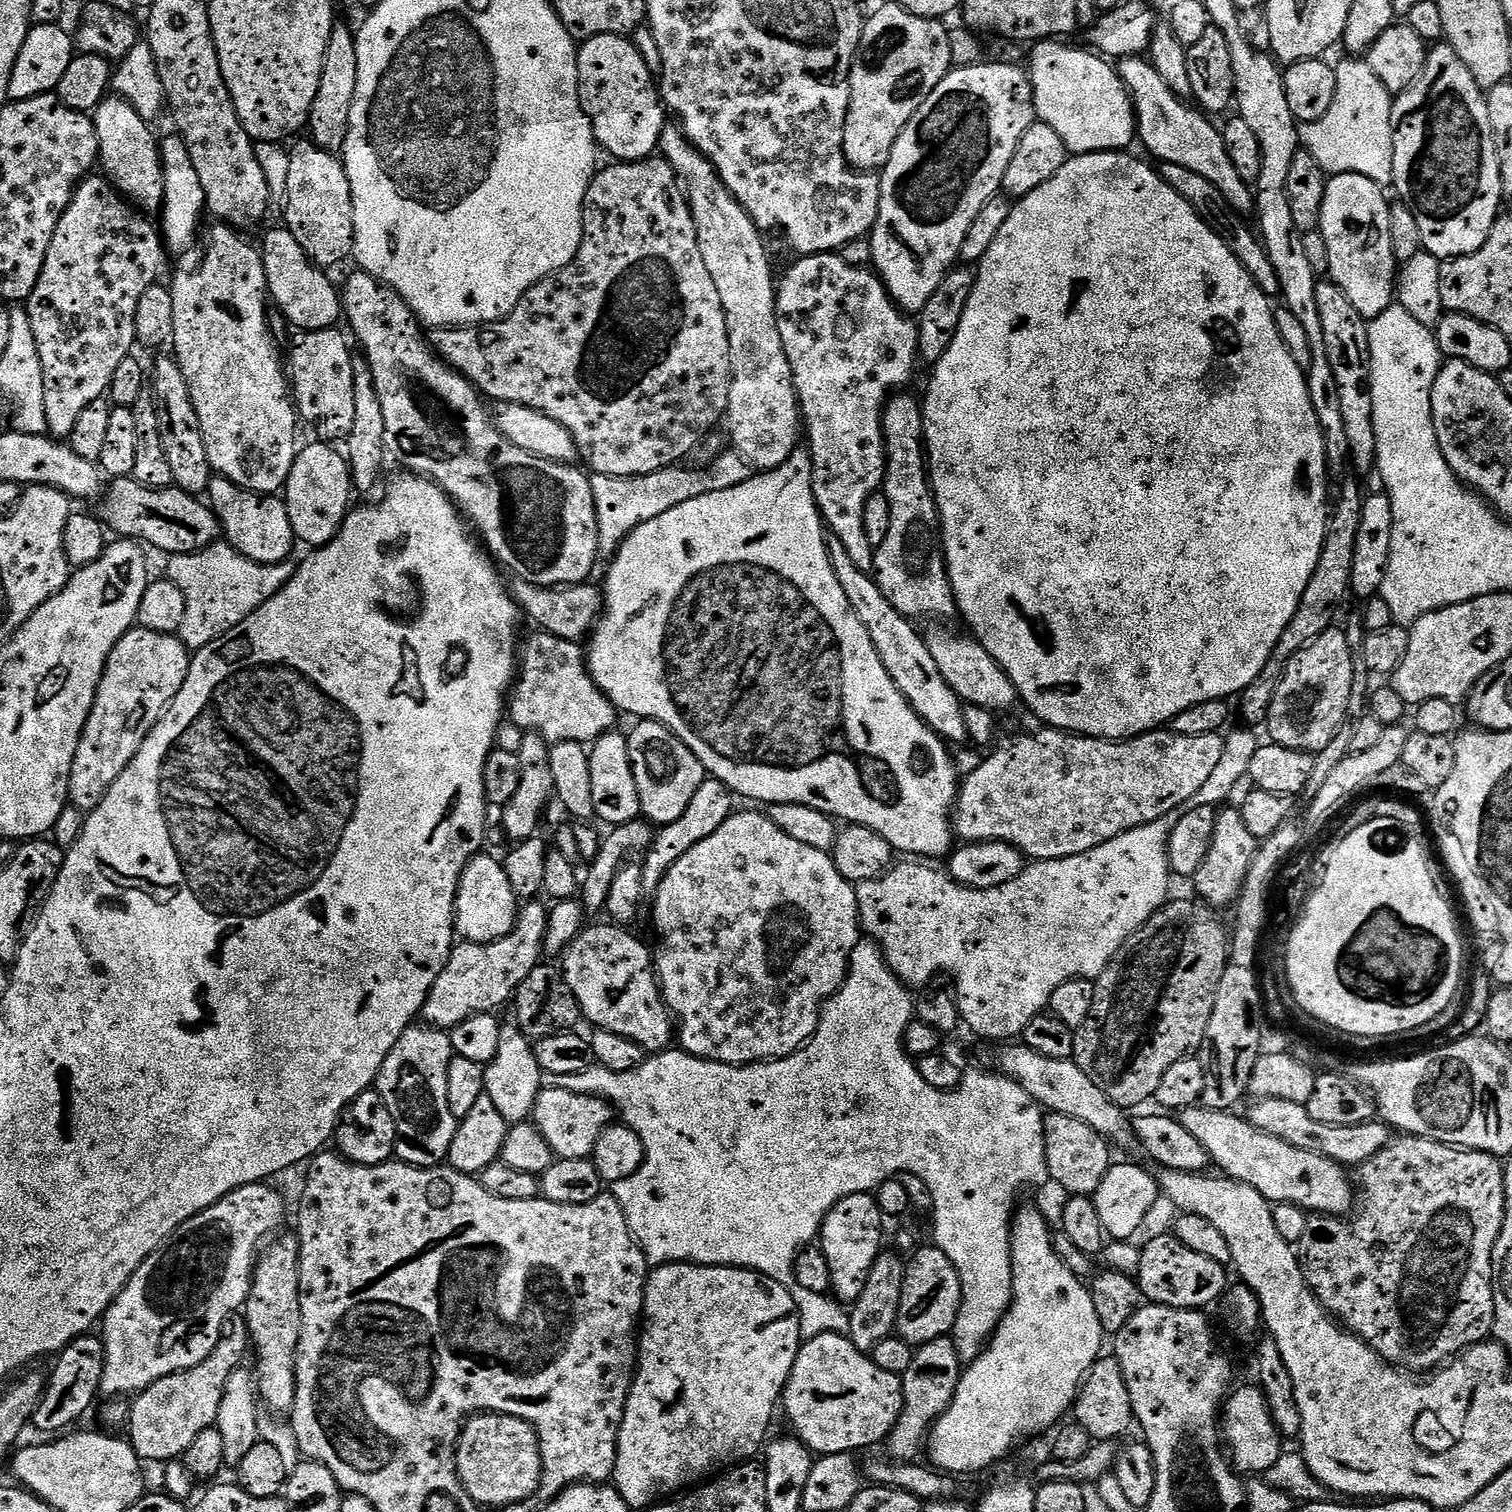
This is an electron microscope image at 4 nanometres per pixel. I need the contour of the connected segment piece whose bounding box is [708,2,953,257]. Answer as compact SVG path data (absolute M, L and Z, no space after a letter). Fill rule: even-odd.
M890 2L886 6L882 6L882 10L878 10L878 14L867 17L863 21L860 48L856 52L856 60L852 64L852 73L848 79L850 82L850 102L848 103L846 126L844 127L844 156L712 156L709 158L708 161L712 164L712 169L720 176L720 181L726 190L744 208L748 217L752 219L761 233L768 234L771 228L781 228L784 231L785 238L788 239L789 246L796 251L797 257L817 256L823 252L836 254L839 253L842 246L846 246L846 242L863 240L871 233L878 218L880 177L876 174L871 176L868 172L874 171L873 173L875 173L877 170L883 169L884 163L890 158L890 150L894 150L894 142L898 142L898 134L902 134L906 122L910 122L910 118L914 118L918 106L922 106L922 102L930 94L930 90L934 90L934 86L938 86L938 82L942 82L944 75L953 69L950 38L948 37L950 28L949 25L944 24L947 23L931 16L919 16L913 12L908 12L899 2ZM849 162L864 172L855 172L854 169L848 168Z

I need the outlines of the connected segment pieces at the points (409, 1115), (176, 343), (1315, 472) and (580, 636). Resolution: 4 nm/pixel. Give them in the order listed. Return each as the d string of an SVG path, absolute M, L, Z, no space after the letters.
M431 1026L407 1028L386 1058L375 1091L390 1106L396 1127L395 1159L419 1168L438 1168L447 1161L450 1142L454 1142L458 1121L446 1102L446 1078L453 1058L447 1031Z
M216 222L213 225L212 233L208 236L208 249L205 250L200 265L193 272L178 273L170 281L172 297L174 298L174 334L170 348L174 353L176 363L180 365L182 374L186 378L186 386L190 390L190 398L194 402L194 410L198 414L202 438L206 442L206 454L210 458L213 473L219 474L223 479L234 482L251 492L276 494L283 489L284 483L288 481L290 470L294 466L294 458L298 451L298 443L296 444L298 413L294 407L293 397L290 395L290 380L286 375L286 364L282 359L282 352L276 349L277 337L270 327L270 315L268 316L270 297L266 282L266 270L264 269L264 257L261 256L259 247L255 243L251 244L244 237L244 234L237 231L235 227L223 222Z
M1120 150L1073 155L1062 170L1050 178L1050 182L1042 182L1038 190L1030 190L1030 194L1019 197L1012 204L1006 222L1002 222L1002 230L998 230L998 238L994 238L990 250L986 250L975 269L976 281L970 290L966 310L958 322L958 330L946 354L942 354L940 361L931 369L932 381L928 384L928 393L922 396L928 478L932 481L932 493L940 511L944 558L948 561L948 577L959 619L968 623L967 631L988 651L990 658L1002 666L1016 687L1017 697L1041 720L1041 725L1058 728L1062 732L1096 736L1099 740L1132 740L1135 736L1145 736L1148 732L1171 725L1172 719L1182 714L1182 710L1190 710L1190 706L1198 706L1198 702L1239 697L1244 688L1262 674L1262 666L1266 666L1270 654L1274 654L1274 646L1278 646L1278 638L1282 638L1282 630L1290 626L1290 618L1294 618L1294 610L1298 610L1298 602L1302 602L1302 594L1306 594L1314 566L1318 566L1330 515L1330 469L1328 455L1324 452L1324 432L1310 402L1305 369L1290 358L1290 350L1286 350L1282 334L1278 334L1273 305L1268 305L1271 304L1269 297L1252 281L1250 274L1246 274L1238 258L1230 254L1226 242L1214 234L1209 224L1202 222L1190 202L1175 192L1155 167L1124 155L1128 154Z
M513 579L510 591L521 613L527 619L529 616L536 623L535 627L539 631L549 632L551 636L557 636L575 644L587 641L591 637L596 622L604 611L604 593L597 585L595 588L592 582L566 584L558 588L543 588L525 580Z

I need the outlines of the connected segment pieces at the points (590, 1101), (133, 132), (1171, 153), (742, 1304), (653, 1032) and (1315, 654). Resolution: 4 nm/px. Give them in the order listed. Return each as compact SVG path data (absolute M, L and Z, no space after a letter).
M544 1088L536 1099L536 1105L530 1117L531 1123L550 1142L553 1157L565 1160L566 1158L591 1157L598 1138L604 1133L614 1120L614 1108L602 1096L587 1096L574 1094L570 1090Z
M112 94L103 100L94 113L96 133L100 143L99 163L103 175L127 203L141 213L159 213L164 206L164 167L160 165L158 136L151 132L149 121L138 118L138 110L119 96Z
M1140 56L1127 57L1119 61L1118 71L1128 90L1128 96L1132 99L1132 106L1136 109L1136 131L1139 143L1144 143L1145 150L1150 155L1157 156L1157 161L1194 170L1194 174L1206 178L1208 184L1219 190L1222 198L1226 198L1228 206L1235 212L1251 213L1254 208L1253 189L1242 182L1238 170L1234 170L1234 165L1230 163L1223 131L1217 125L1215 128L1203 111L1195 107L1187 108L1184 105L1187 103L1181 97L1175 96L1170 86L1162 82L1162 78L1158 78L1158 70L1154 70L1147 59Z
M669 1262L653 1267L648 1274L648 1285L644 1288L642 1331L638 1336L638 1367L632 1381L632 1392L628 1396L626 1414L622 1418L616 1455L614 1486L627 1504L634 1510L651 1509L658 1498L668 1498L681 1490L691 1489L707 1481L717 1470L727 1470L737 1464L751 1461L755 1457L752 1455L756 1451L759 1453L769 1439L768 1427L772 1424L772 1415L778 1412L784 1387L788 1384L790 1374L794 1370L794 1362L800 1353L801 1343L800 1315L794 1298L790 1290L774 1282L774 1278L763 1276L760 1272L752 1272L749 1268L709 1268L707 1264Z
M603 922L604 924L596 924L593 926L585 927L584 931L580 935L574 938L574 942L570 947L564 951L562 957L562 971L566 982L570 986L570 990L574 990L574 998L580 1003L580 1014L585 1021L589 1020L593 1025L593 1029L602 1032L613 1032L614 1034L622 1034L622 1038L630 1038L634 1042L638 1042L638 1046L642 1046L645 1053L655 1054L663 1052L669 1047L668 1044L673 1043L674 1040L674 1017L671 1012L668 1011L666 1005L664 1005L664 998L660 994L660 982L656 975L656 969L654 967L654 956L653 953L648 953L648 948L639 940L636 936L631 936L629 929L624 926L617 926L611 922Z
M1339 627L1327 628L1312 644L1292 656L1280 684L1276 687L1274 702L1266 721L1267 739L1271 743L1313 754L1330 746L1337 739L1336 731L1348 716L1348 703L1352 700L1352 683L1356 668L1352 665L1354 653L1347 631Z

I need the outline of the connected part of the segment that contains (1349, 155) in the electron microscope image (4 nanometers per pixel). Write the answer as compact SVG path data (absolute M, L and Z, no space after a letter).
M1344 58L1341 64L1335 65L1335 70L1334 102L1330 102L1330 110L1322 114L1322 118L1307 121L1299 129L1303 151L1309 152L1325 173L1353 172L1356 178L1372 180L1381 186L1391 185L1394 166L1390 130L1393 93L1382 86L1367 62Z

